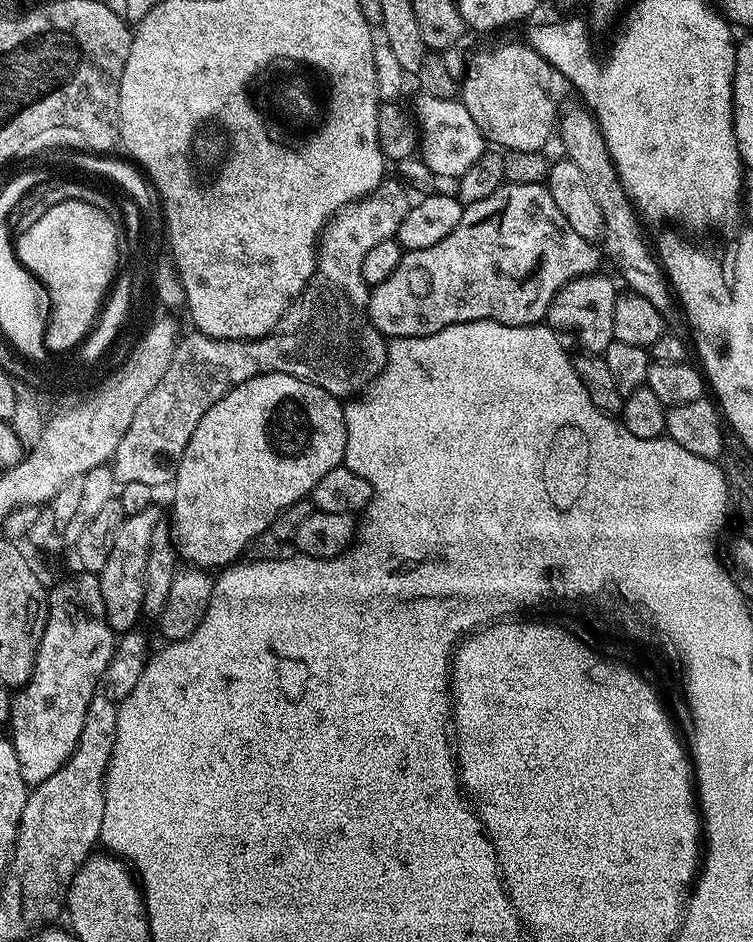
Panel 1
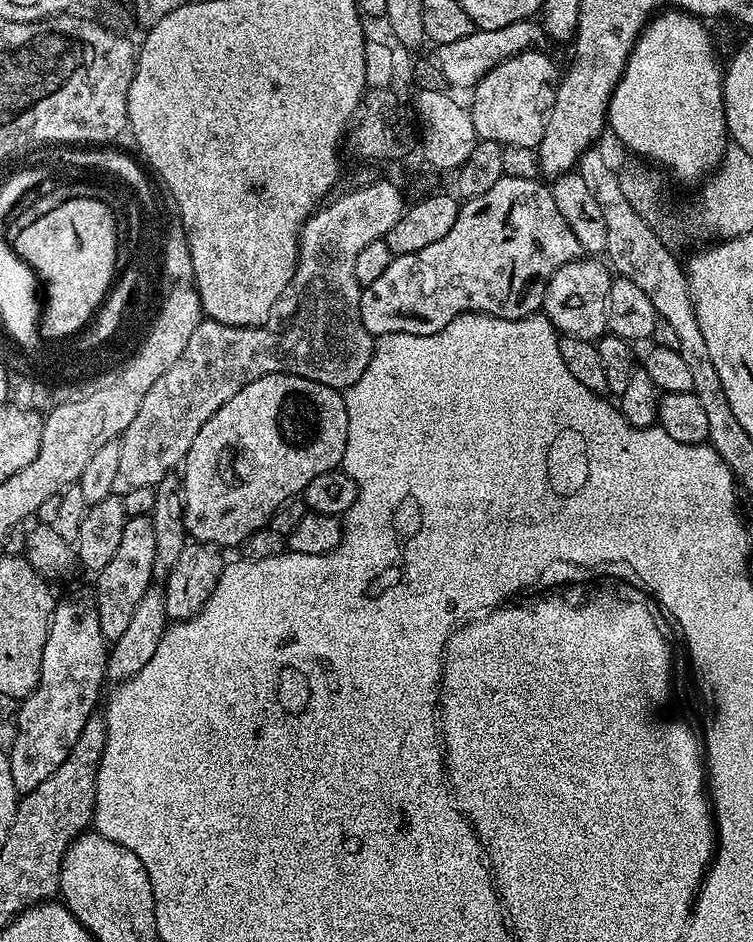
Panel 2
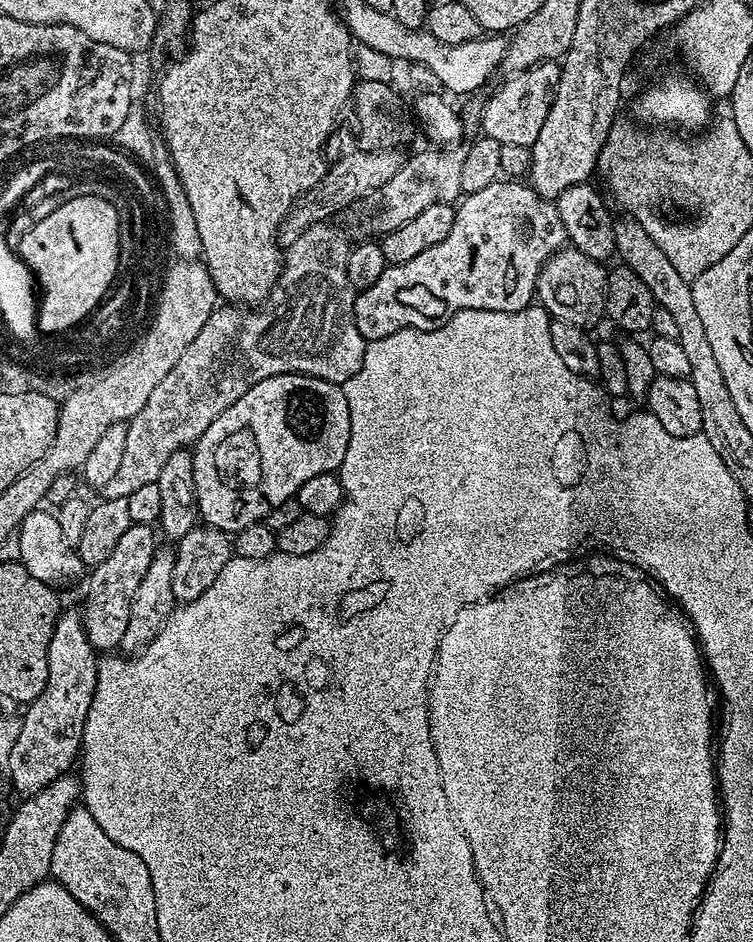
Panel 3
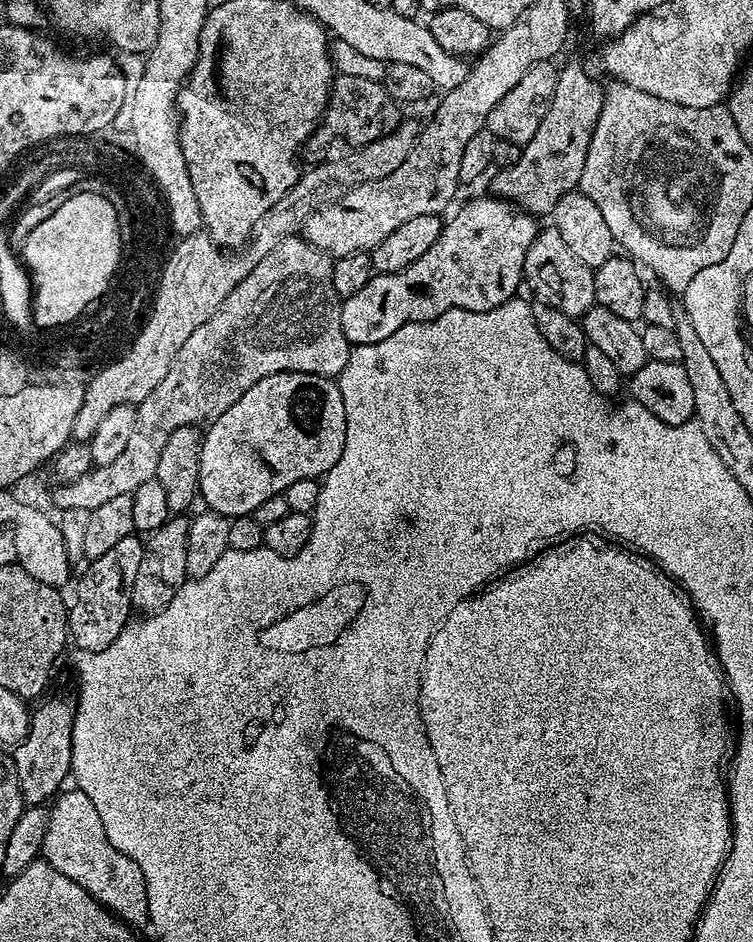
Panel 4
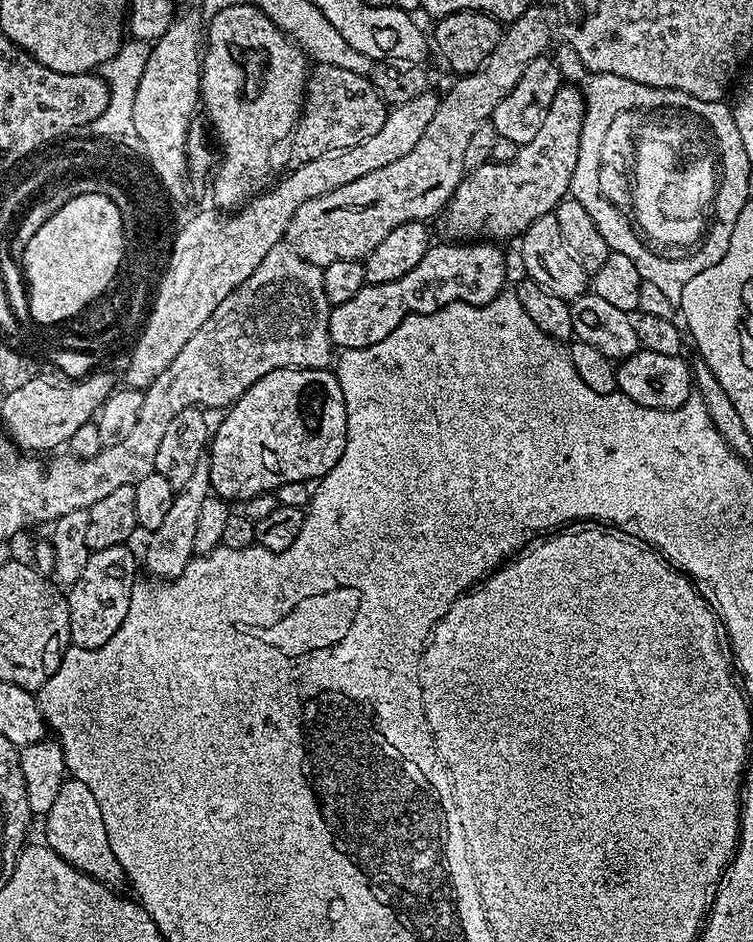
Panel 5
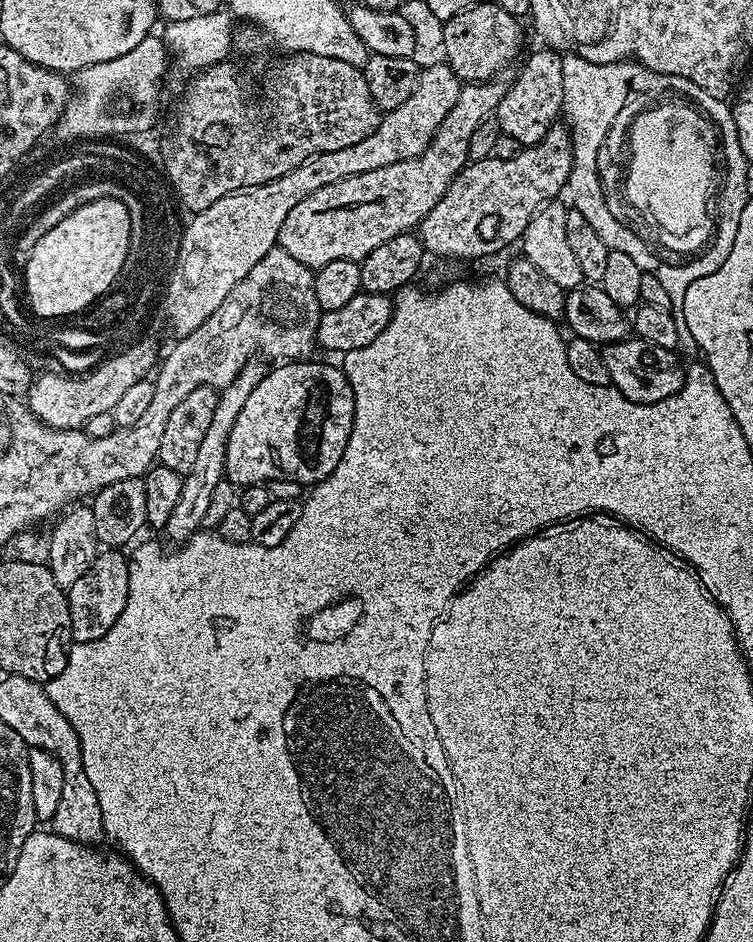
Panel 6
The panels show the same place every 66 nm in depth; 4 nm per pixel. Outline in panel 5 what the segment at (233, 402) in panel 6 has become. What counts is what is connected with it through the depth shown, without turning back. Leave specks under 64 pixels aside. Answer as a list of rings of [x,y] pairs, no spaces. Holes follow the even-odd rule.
[[[207,459],[198,462],[198,467],[186,482],[186,486],[180,488],[174,502],[166,513],[166,519],[148,537],[148,549],[142,552],[142,564],[148,567],[147,575],[157,580],[173,580],[175,576],[181,576],[186,566],[194,559],[196,547],[194,546],[194,533],[198,531],[198,517],[202,511],[202,502],[212,492],[211,466]]]

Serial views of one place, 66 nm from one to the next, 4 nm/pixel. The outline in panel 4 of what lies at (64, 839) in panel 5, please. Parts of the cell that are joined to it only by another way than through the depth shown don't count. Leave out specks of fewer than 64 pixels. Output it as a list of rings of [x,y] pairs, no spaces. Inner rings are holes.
[[[72,786],[55,797],[51,808],[46,818],[48,833],[42,849],[43,859],[60,874],[66,874],[72,882],[78,882],[82,890],[89,892],[116,919],[129,926],[147,925],[146,878],[142,870],[138,870],[138,862],[134,862],[134,858],[126,858],[126,854],[122,854],[122,850],[115,848],[110,838],[106,838],[106,829],[102,827],[102,817],[94,802],[86,798],[83,790]]]

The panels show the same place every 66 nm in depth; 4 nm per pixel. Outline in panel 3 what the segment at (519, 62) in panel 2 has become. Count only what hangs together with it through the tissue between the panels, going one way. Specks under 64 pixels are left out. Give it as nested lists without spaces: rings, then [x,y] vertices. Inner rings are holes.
[[[543,60],[541,64],[535,64],[532,68],[526,68],[521,72],[512,72],[509,80],[504,80],[492,92],[492,97],[484,104],[484,113],[480,116],[480,124],[483,135],[494,138],[499,144],[510,143],[531,148],[532,143],[538,138],[542,130],[542,122],[546,122],[546,114],[550,114],[550,106],[554,98],[554,90],[558,86],[560,77],[560,65],[554,60]]]

